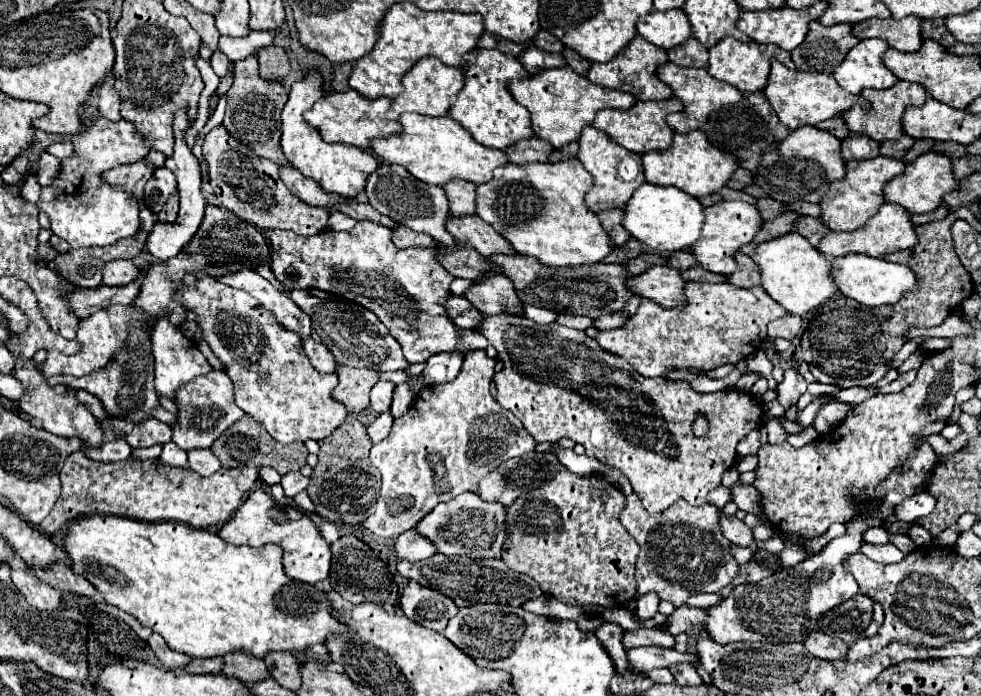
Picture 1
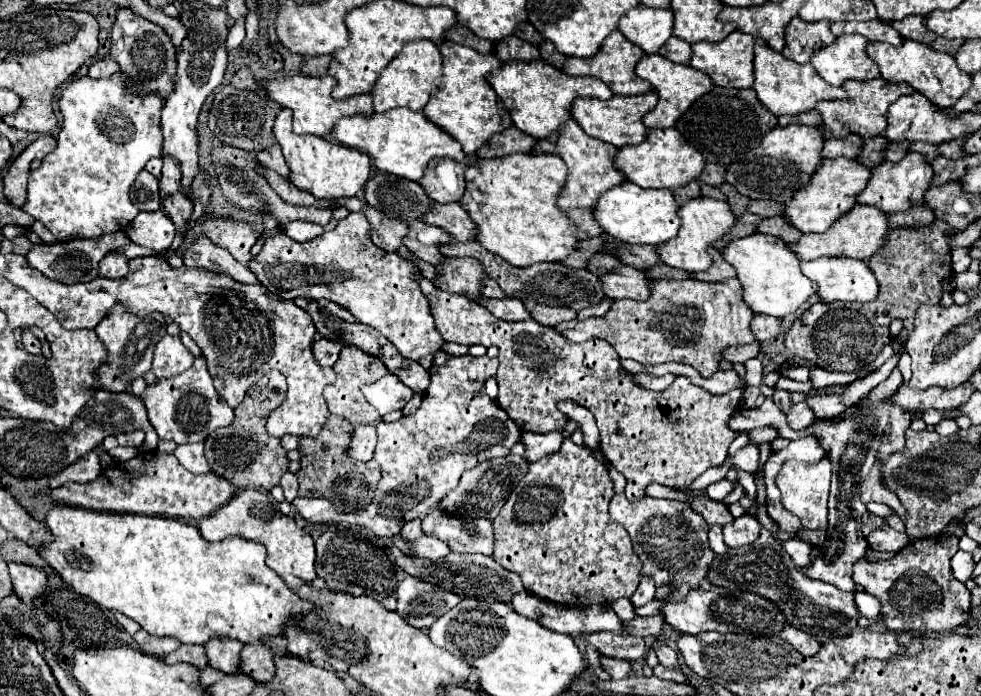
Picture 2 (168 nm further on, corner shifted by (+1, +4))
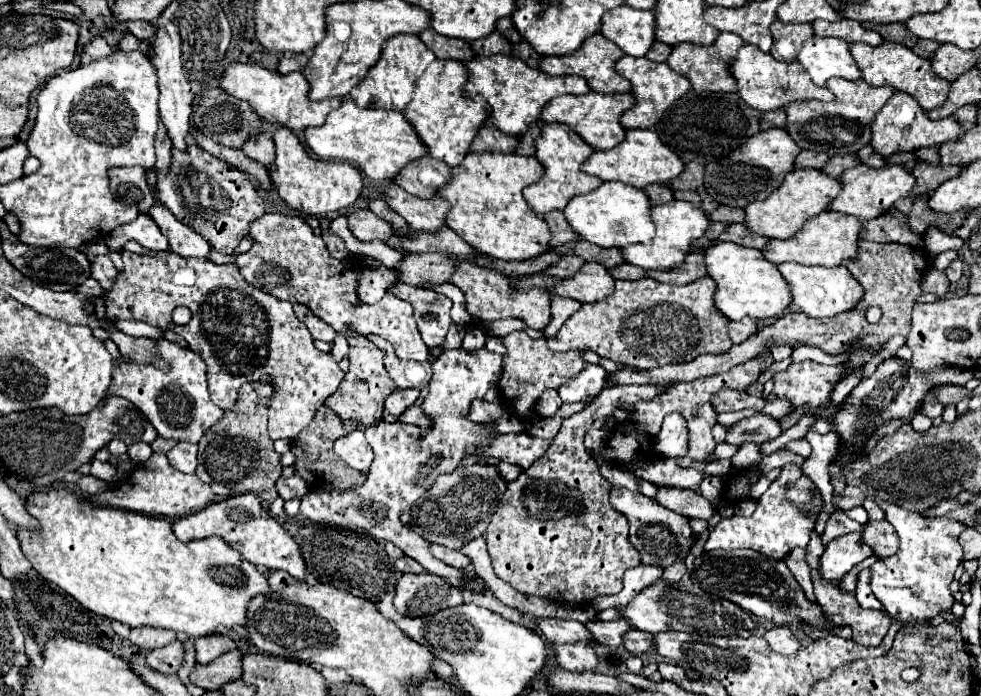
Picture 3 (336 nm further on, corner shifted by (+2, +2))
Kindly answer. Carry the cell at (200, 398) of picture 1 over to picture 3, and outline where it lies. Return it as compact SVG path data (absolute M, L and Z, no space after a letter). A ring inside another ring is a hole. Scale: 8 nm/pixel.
M156 340L156 350L158 352L144 364L120 356L118 364L114 364L108 392L112 396L130 400L138 410L142 410L146 418L152 422L152 426L156 428L158 436L196 444L202 438L202 434L212 424L216 424L224 414L224 410L220 410L210 400L208 384L206 384L206 364L190 348L182 348L168 340ZM156 358L164 358L166 362L170 362L170 370L168 372L156 370L154 366Z

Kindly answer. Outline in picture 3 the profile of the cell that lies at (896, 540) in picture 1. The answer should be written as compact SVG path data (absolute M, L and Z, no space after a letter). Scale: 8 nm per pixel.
M886 520L880 522L868 522L864 526L864 542L874 550L876 556L892 556L898 550L898 538L892 524Z

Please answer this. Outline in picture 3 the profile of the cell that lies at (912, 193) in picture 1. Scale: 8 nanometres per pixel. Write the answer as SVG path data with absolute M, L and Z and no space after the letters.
M858 164L854 168L848 168L840 176L840 196L832 200L832 206L828 210L840 212L840 214L850 214L860 220L872 220L884 214L896 200L906 198L914 186L914 176L904 170L902 166L884 166L884 168L868 168L864 164Z

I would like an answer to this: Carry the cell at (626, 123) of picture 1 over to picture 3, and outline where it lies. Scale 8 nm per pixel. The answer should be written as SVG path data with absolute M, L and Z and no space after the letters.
M588 92L582 96L556 96L548 106L544 106L540 120L542 122L560 122L570 130L580 134L594 150L610 150L624 140L624 128L620 126L620 116L624 110L634 106L632 94L600 94Z

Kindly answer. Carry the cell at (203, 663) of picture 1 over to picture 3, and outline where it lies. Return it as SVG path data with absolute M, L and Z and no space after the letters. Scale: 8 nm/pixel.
M176 640L168 646L162 646L160 650L150 650L146 654L146 664L152 666L154 670L158 670L158 672L174 674L174 672L178 672L180 664L182 664L182 654L184 654L182 642Z

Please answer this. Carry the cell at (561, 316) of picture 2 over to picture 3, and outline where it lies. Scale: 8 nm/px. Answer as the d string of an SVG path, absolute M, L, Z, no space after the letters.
M464 260L456 264L456 272L448 282L464 292L466 310L478 320L496 322L502 318L520 318L528 328L534 330L542 330L550 322L550 292L544 288L516 288L514 280L508 276Z

